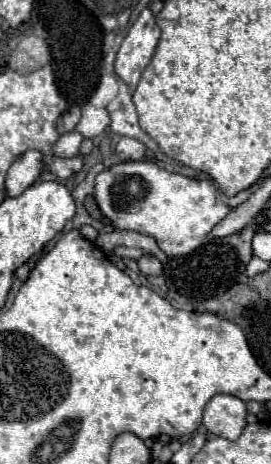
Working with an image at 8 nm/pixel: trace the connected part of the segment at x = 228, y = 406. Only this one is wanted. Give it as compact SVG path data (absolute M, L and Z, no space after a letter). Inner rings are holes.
M215 395L203 413L203 425L209 435L235 441L245 429L245 403L233 395Z

